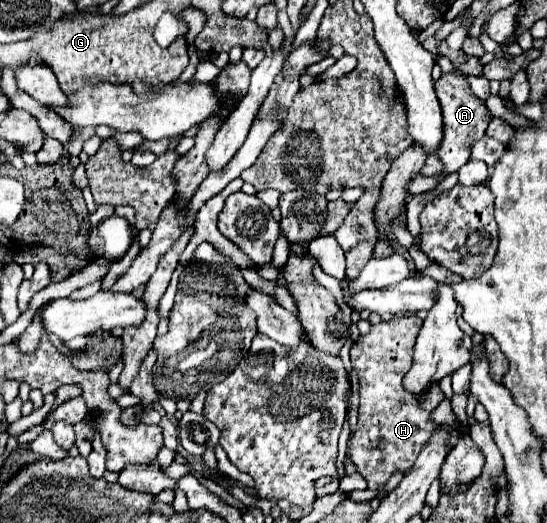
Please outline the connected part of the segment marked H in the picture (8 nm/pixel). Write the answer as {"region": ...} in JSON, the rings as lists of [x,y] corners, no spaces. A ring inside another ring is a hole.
{"region":[[[394,317],[392,321],[380,321],[350,349],[352,367],[358,371],[360,379],[360,409],[358,431],[348,441],[348,455],[352,463],[358,465],[360,475],[368,481],[368,489],[372,491],[384,487],[396,471],[408,473],[420,455],[420,449],[436,431],[432,411],[444,399],[440,385],[428,389],[428,401],[416,401],[416,397],[412,397],[402,385],[402,379],[412,365],[412,349],[420,325],[420,317]]]}

